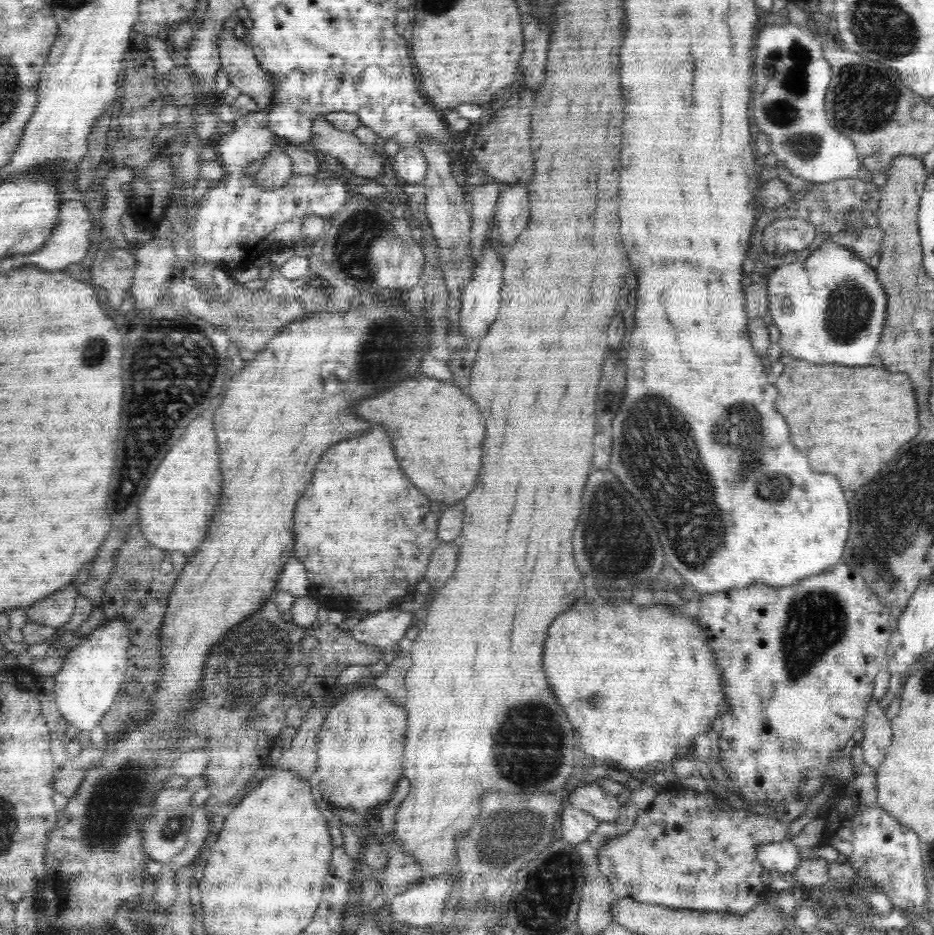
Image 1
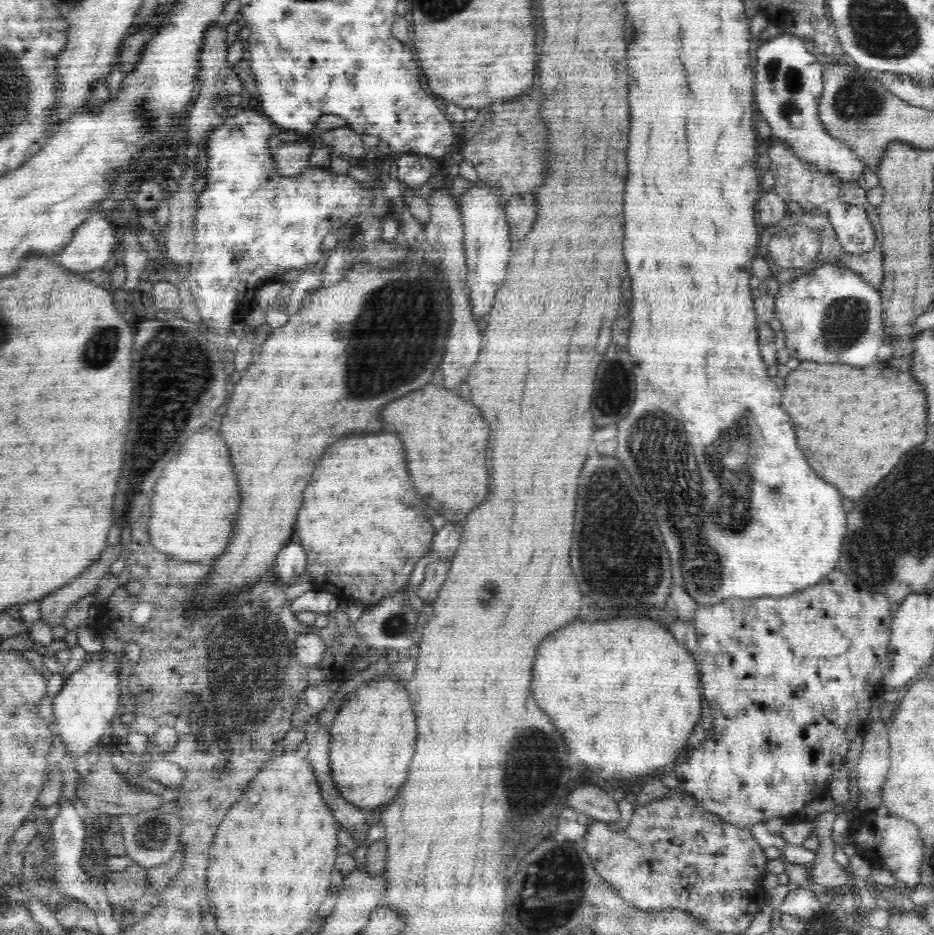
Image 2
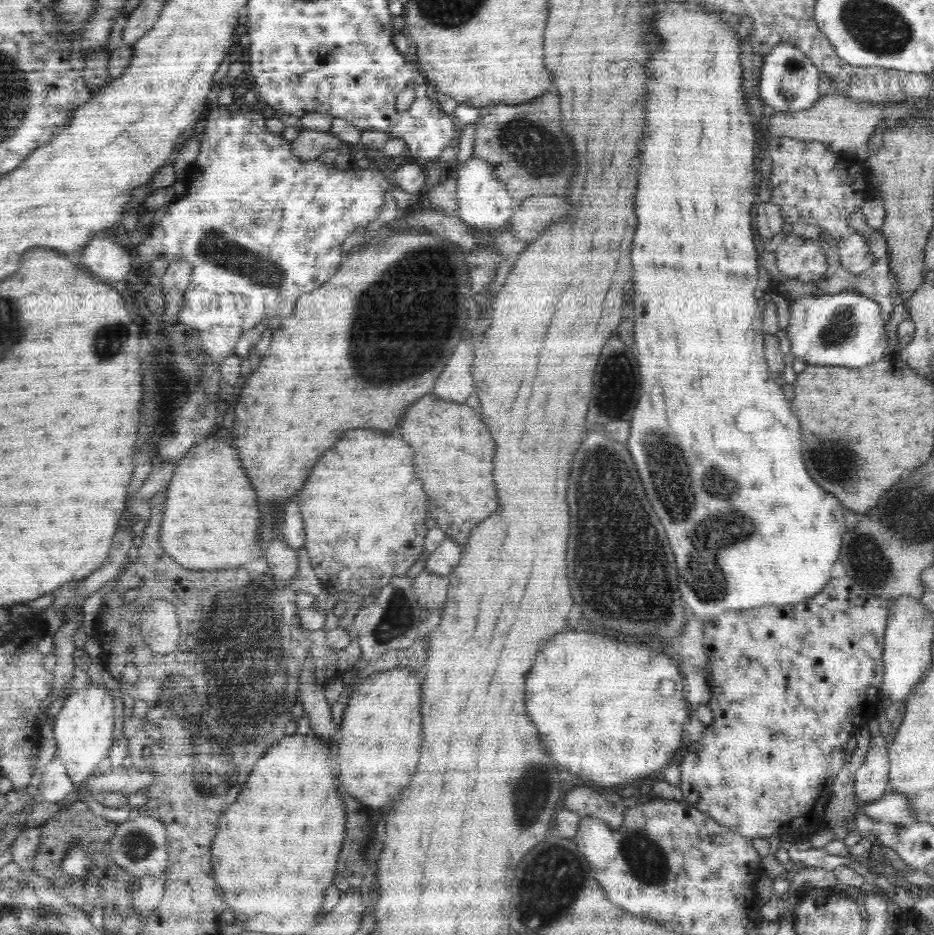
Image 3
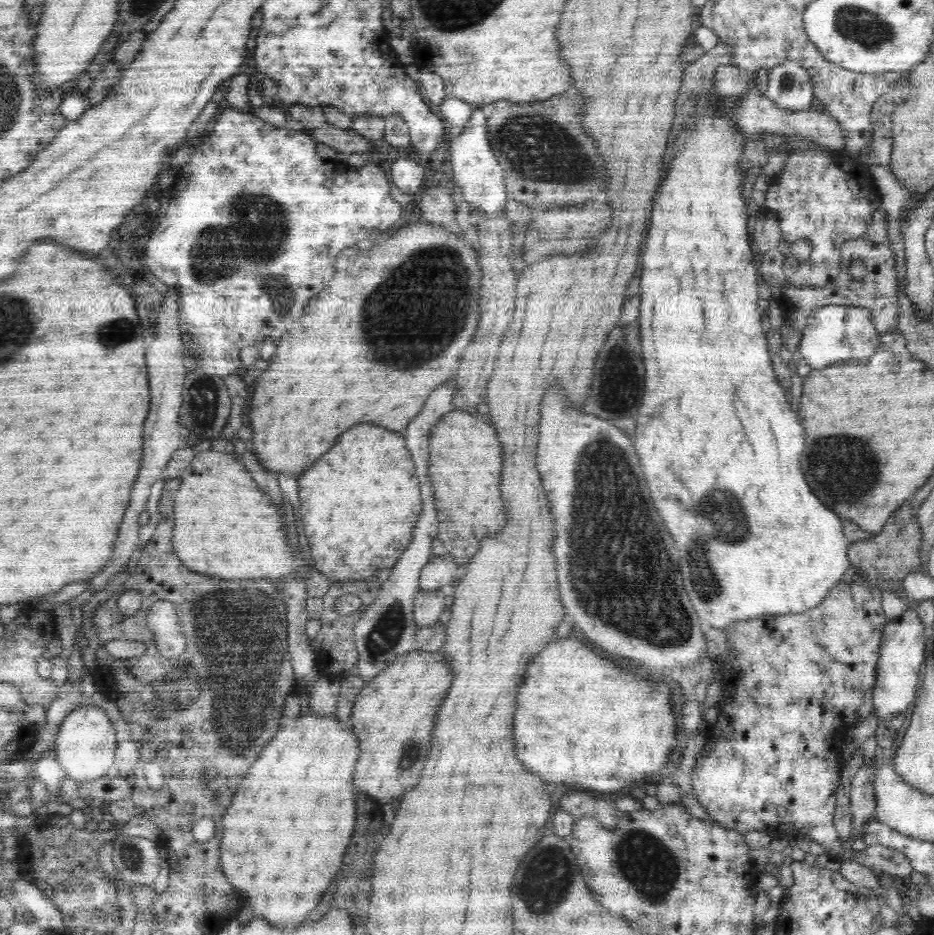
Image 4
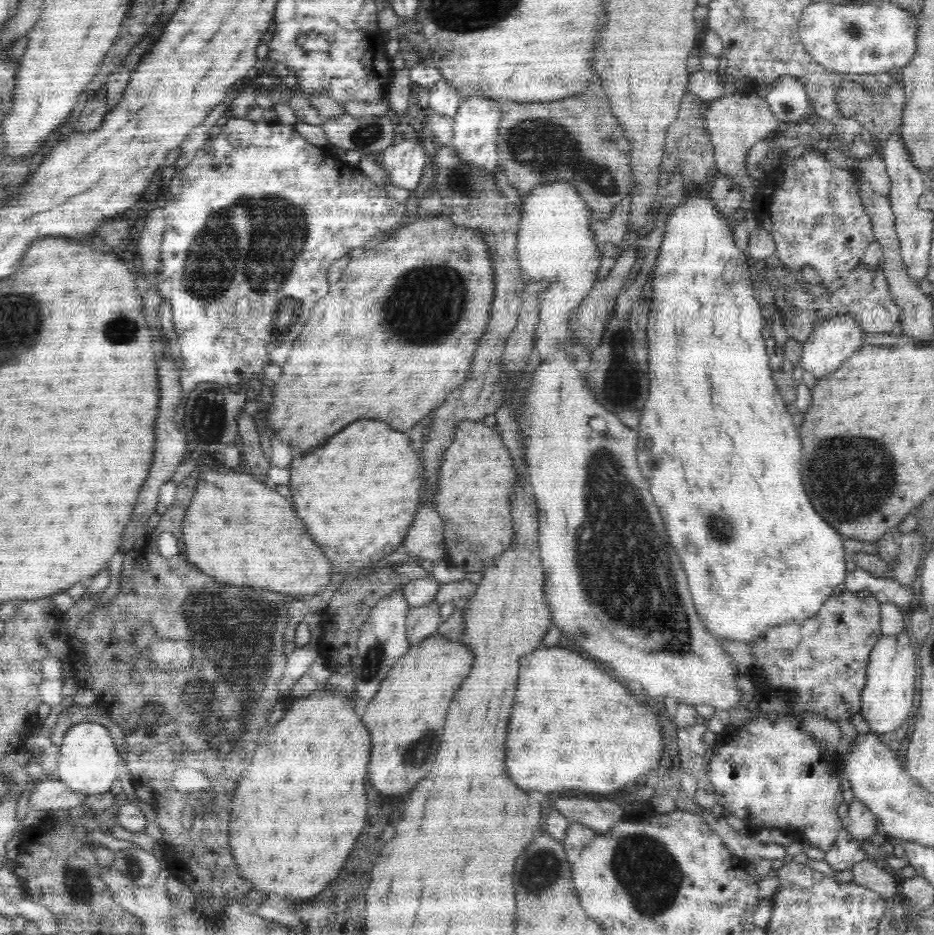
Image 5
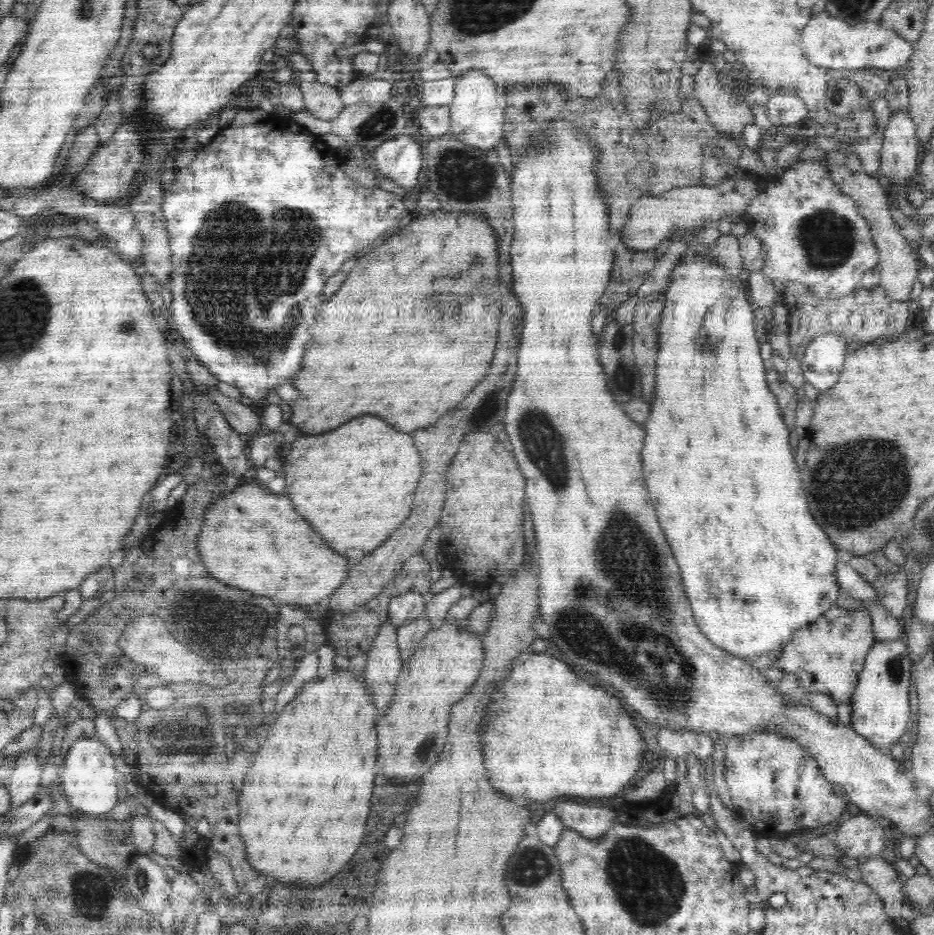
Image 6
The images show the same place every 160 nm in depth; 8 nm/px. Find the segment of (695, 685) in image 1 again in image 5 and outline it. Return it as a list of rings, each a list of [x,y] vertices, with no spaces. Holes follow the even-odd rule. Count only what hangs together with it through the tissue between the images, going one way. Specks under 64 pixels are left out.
[[[540,648],[532,654],[526,654],[520,658],[520,678],[518,678],[518,688],[516,688],[516,702],[512,710],[512,718],[508,724],[508,738],[506,738],[506,768],[508,776],[516,782],[518,788],[522,790],[538,790],[538,792],[556,792],[556,790],[582,790],[582,792],[600,792],[608,794],[620,789],[627,788],[635,783],[643,781],[643,777],[649,770],[658,767],[664,744],[662,743],[662,727],[659,718],[650,710],[650,706],[638,702],[634,696],[626,692],[622,684],[616,680],[610,680],[610,676],[604,670],[598,670],[594,662],[588,658],[582,658],[574,652],[568,652],[564,648]]]

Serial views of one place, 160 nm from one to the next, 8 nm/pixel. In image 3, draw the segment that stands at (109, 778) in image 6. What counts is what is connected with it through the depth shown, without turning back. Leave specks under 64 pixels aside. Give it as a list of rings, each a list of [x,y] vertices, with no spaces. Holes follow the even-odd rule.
[[[76,686],[63,703],[62,710],[54,719],[56,754],[66,766],[74,788],[80,791],[81,784],[92,776],[94,768],[108,756],[114,740],[114,701],[106,687]]]

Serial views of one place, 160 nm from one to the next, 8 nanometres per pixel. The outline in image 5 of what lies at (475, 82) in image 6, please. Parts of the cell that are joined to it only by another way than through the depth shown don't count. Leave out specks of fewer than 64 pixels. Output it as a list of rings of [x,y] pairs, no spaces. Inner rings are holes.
[[[472,95],[461,99],[458,110],[453,116],[453,137],[449,145],[456,149],[458,157],[476,167],[482,167],[495,176],[496,165],[499,164],[497,149],[498,130],[500,130],[500,105],[498,101],[480,95]]]

